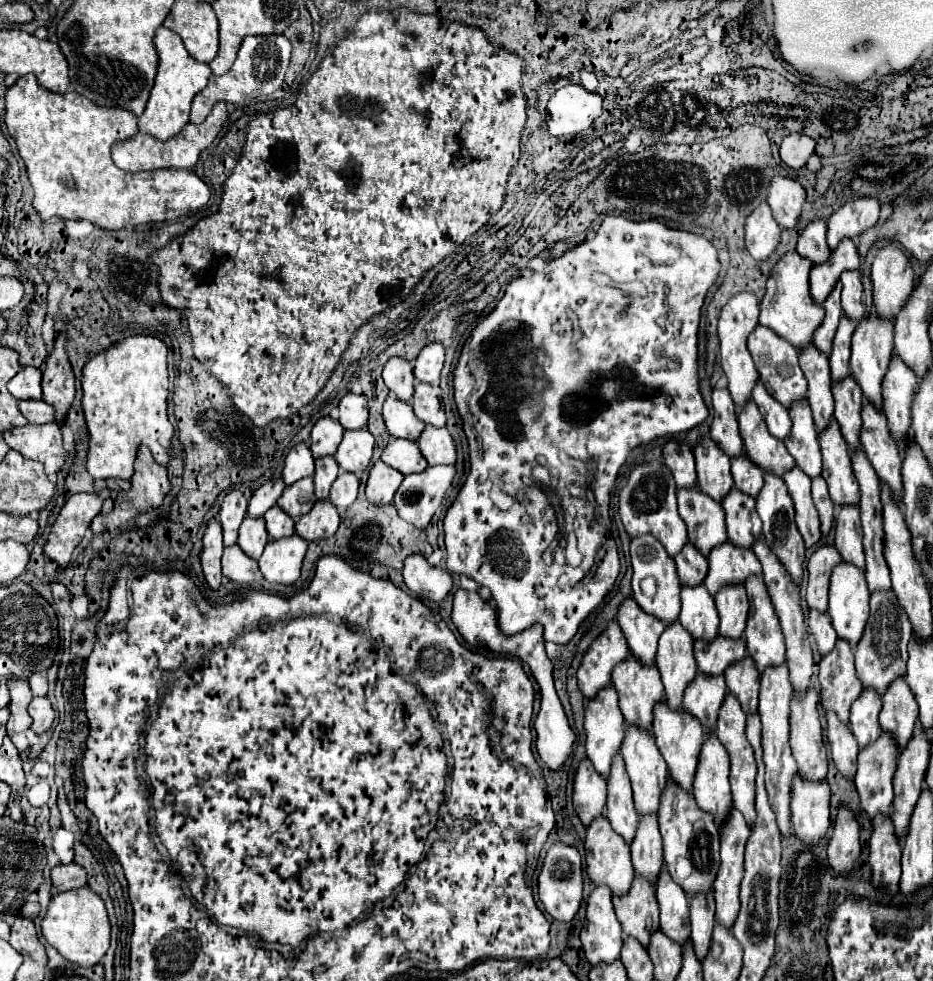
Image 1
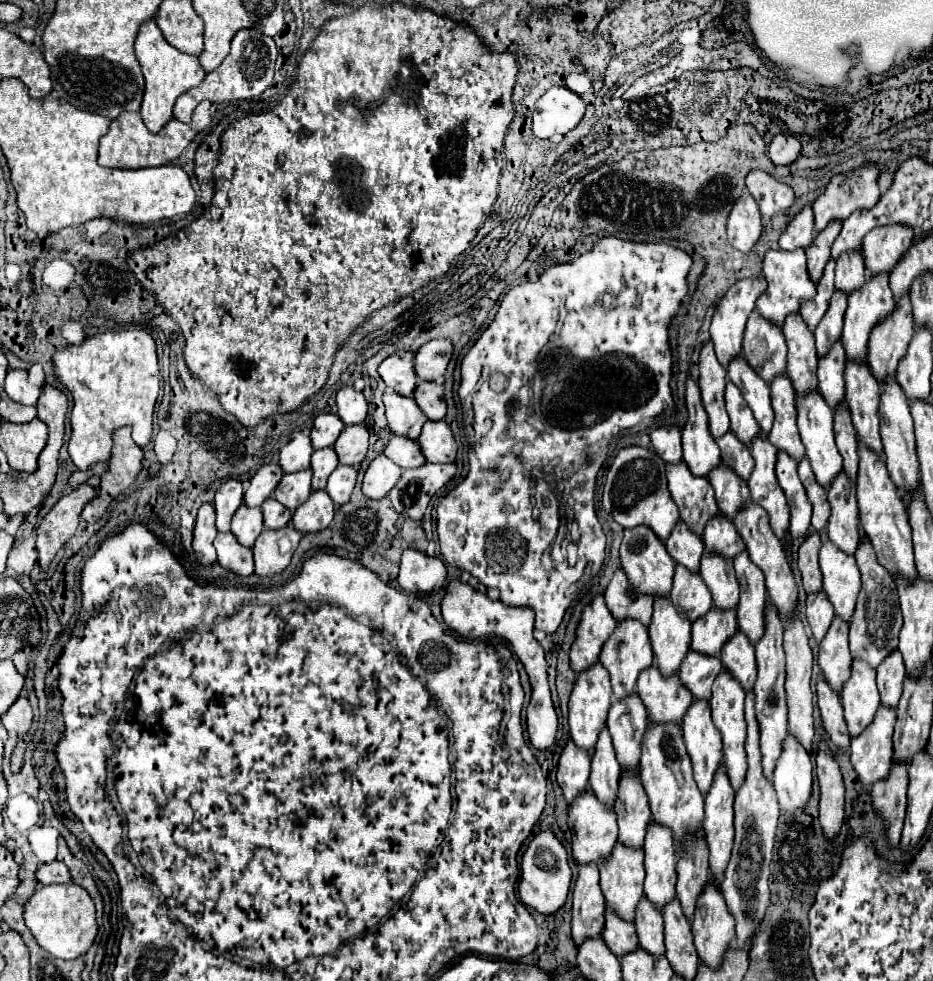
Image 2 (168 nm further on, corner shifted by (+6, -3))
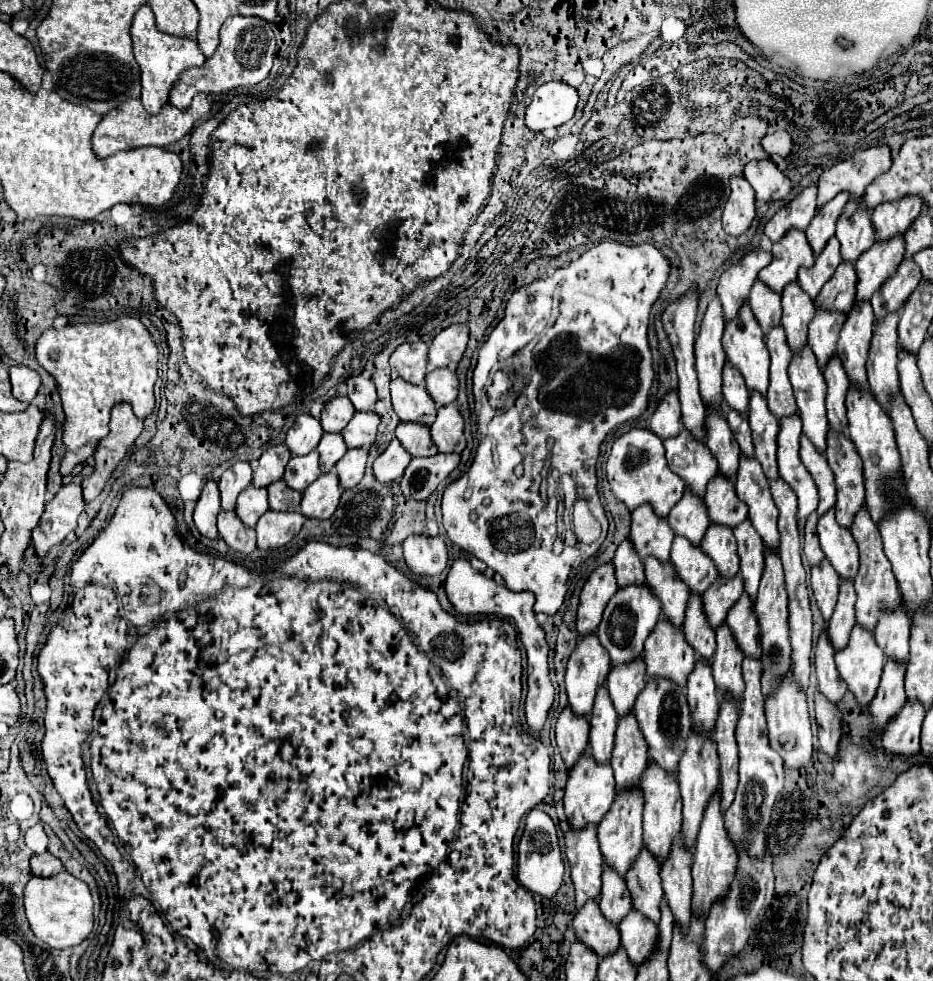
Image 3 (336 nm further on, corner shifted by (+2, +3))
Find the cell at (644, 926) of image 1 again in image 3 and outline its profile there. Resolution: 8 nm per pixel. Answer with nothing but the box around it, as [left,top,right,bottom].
[599,794,643,878]

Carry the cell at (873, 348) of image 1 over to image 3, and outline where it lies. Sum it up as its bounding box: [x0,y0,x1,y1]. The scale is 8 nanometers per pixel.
[855,236,905,302]

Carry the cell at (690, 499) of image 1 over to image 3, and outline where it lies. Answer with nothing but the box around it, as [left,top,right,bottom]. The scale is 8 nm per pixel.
[665,430,719,498]

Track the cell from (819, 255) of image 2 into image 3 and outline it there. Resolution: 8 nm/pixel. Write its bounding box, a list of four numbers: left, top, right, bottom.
[805,192,849,256]

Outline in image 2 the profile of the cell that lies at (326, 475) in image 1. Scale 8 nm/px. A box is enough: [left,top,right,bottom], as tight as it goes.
[311,446,339,490]

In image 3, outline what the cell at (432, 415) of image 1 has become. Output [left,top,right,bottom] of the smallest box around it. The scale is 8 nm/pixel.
[425,368,459,406]

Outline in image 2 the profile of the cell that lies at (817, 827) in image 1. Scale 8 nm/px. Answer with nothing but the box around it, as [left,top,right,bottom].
[773,732,813,812]

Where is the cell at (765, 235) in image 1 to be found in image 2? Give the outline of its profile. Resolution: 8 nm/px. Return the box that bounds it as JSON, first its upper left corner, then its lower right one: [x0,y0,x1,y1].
[727,194,761,252]

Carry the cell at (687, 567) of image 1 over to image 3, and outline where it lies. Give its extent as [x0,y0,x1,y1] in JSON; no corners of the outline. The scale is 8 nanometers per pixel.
[667,490,711,546]

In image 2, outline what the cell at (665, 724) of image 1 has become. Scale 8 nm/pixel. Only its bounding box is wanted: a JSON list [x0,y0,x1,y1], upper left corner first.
[635,666,693,722]

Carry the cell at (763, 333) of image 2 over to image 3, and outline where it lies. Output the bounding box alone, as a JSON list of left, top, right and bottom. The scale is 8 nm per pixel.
[749,280,781,334]

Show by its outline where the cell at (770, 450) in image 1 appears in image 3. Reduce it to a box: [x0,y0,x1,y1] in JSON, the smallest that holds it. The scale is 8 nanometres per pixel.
[723,362,751,414]

